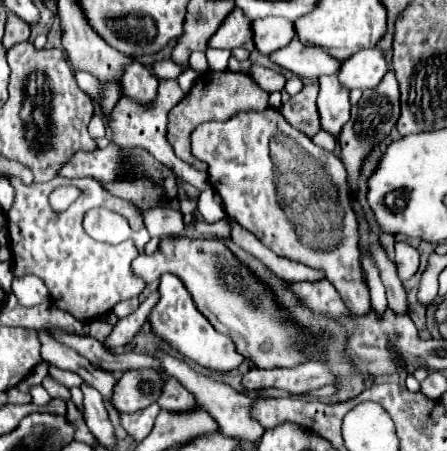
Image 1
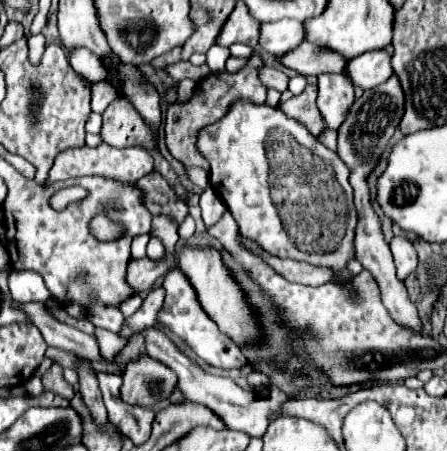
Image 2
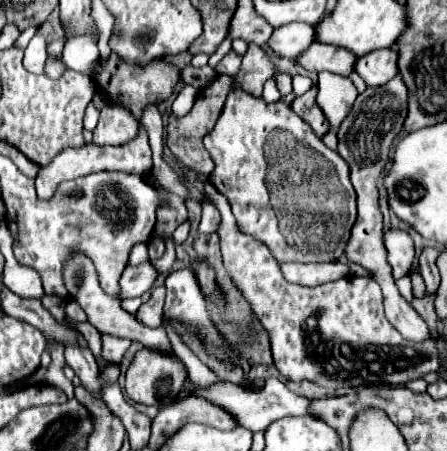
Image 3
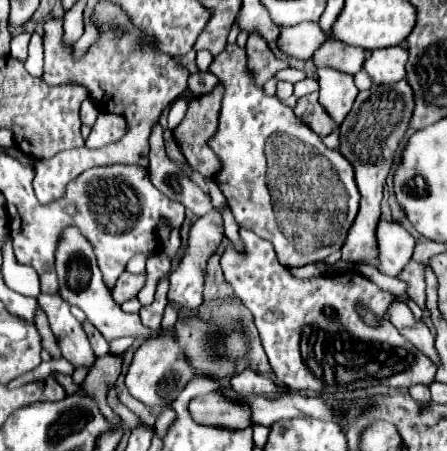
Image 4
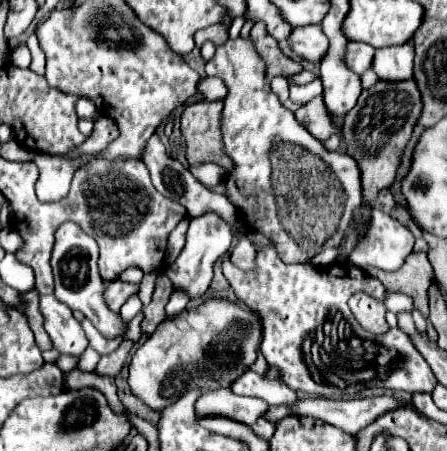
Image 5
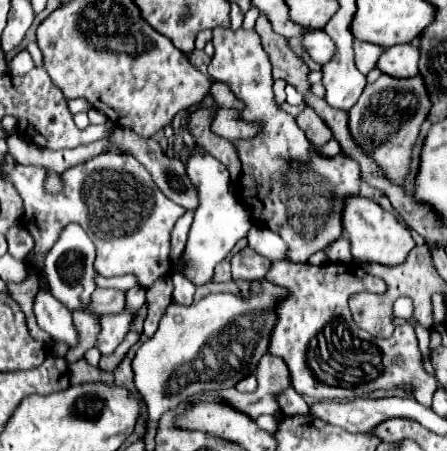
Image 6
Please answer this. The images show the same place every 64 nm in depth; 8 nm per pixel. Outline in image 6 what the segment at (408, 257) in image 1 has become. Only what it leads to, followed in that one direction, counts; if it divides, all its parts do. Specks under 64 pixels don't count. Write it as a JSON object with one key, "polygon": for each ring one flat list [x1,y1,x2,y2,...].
{"polygon":[[348,196,342,210,342,228,352,242,352,260,364,262,372,260,378,264,400,264,406,260,408,252,414,248,414,240,404,224,396,220,390,212,382,210,374,200,364,196]]}

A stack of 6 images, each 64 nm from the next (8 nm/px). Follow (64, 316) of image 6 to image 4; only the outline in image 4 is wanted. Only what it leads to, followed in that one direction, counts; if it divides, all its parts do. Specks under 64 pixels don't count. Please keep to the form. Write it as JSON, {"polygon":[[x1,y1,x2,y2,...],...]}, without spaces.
{"polygon":[[40,294,38,304,48,316,50,330,58,340,62,356,70,360,74,366,92,366,94,352,82,330,82,324,70,314,70,304,64,302,58,294]]}

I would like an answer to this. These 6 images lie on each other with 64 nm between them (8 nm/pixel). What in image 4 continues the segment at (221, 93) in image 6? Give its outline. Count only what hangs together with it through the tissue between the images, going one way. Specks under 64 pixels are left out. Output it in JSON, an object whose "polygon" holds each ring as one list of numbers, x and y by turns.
{"polygon":[[194,72,190,76,190,90,196,96,204,96,204,94,212,92,216,88,216,84,220,84,220,82,212,72]]}

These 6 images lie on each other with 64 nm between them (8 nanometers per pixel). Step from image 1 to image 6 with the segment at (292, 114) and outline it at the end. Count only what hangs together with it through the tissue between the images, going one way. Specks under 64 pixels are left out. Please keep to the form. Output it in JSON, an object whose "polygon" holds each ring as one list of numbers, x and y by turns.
{"polygon":[[306,108,298,118,296,118,298,126,304,130,308,142,316,148,324,146,330,138,332,132,328,132,328,126,320,120,320,116,316,116,316,112,312,112,312,108]]}

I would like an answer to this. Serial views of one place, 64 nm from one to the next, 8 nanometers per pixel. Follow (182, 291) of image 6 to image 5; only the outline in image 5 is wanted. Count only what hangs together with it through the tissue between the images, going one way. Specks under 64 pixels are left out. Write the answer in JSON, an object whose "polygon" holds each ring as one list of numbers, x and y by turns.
{"polygon":[[176,290,172,296,170,296,170,302,166,304,166,314,168,316,172,316,172,314,178,314,178,312,182,312,186,306,188,306,188,302,190,302,190,298,180,290]]}

